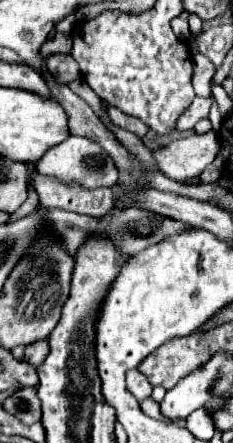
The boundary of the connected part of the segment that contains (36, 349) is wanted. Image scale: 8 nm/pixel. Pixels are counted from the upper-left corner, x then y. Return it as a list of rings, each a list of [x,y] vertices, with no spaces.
[[[45,340],[33,342],[31,346],[25,348],[25,362],[29,362],[35,368],[39,368],[43,364],[43,360],[47,358],[47,354],[49,354],[49,346],[47,346]]]

